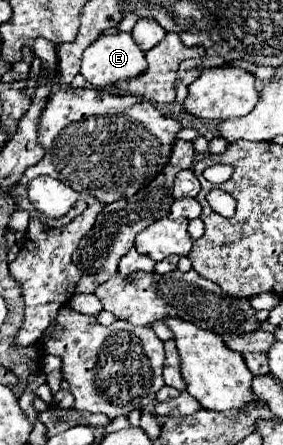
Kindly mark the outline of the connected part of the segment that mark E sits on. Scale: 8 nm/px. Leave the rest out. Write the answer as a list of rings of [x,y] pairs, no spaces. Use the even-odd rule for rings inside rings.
[[[117,33],[117,35],[101,35],[93,45],[89,45],[83,53],[81,61],[81,75],[87,79],[89,87],[103,89],[107,85],[115,85],[117,81],[129,81],[137,75],[147,71],[145,53],[135,45],[131,33]]]

